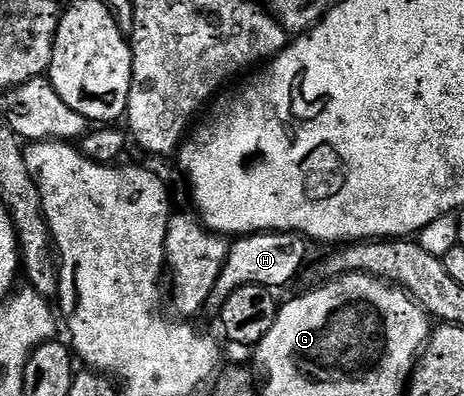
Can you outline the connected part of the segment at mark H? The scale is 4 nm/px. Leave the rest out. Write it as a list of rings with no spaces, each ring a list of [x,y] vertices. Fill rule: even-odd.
[[[253,233],[232,240],[225,267],[217,279],[217,287],[213,287],[210,304],[223,306],[238,288],[249,284],[264,285],[265,288],[279,291],[282,285],[289,284],[302,271],[307,261],[307,248],[308,242],[297,233]]]

